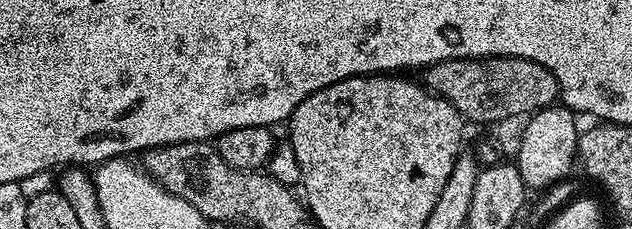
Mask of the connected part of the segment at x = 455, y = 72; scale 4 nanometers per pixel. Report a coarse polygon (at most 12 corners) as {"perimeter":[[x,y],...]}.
{"perimeter":[[505,55],[438,61],[423,86],[472,123],[553,106],[550,69]]}

